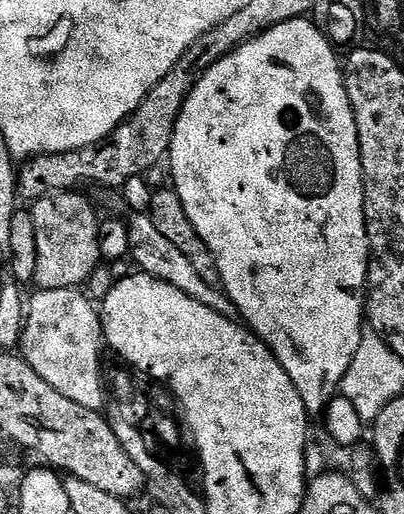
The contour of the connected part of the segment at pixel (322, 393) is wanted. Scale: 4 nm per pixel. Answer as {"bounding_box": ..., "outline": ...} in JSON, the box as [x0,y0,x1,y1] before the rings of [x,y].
{"bounding_box":[166,17,368,419],"outline":[[[303,17],[270,27],[265,33],[259,33],[246,44],[239,45],[230,55],[218,59],[218,63],[214,63],[214,67],[198,79],[194,91],[190,91],[178,115],[166,158],[166,165],[172,168],[171,188],[175,189],[178,199],[182,199],[182,207],[186,207],[190,223],[194,223],[194,231],[198,231],[202,243],[206,243],[211,251],[216,269],[220,272],[220,285],[236,304],[236,312],[243,324],[268,346],[286,375],[290,375],[290,383],[298,387],[298,395],[302,395],[302,403],[312,419],[323,418],[329,402],[341,392],[346,371],[350,371],[358,343],[362,343],[366,332],[368,228],[364,218],[364,172],[358,127],[344,86],[342,61],[336,58],[335,52],[337,50],[332,42],[324,36],[316,22]]]}

